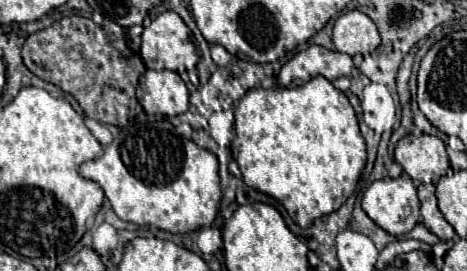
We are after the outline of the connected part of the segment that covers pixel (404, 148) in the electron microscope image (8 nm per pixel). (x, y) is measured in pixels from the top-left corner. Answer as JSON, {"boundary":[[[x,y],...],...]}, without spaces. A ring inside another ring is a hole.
{"boundary":[[[405,136],[395,146],[395,162],[417,182],[435,184],[449,170],[449,156],[445,144],[437,136]]]}

